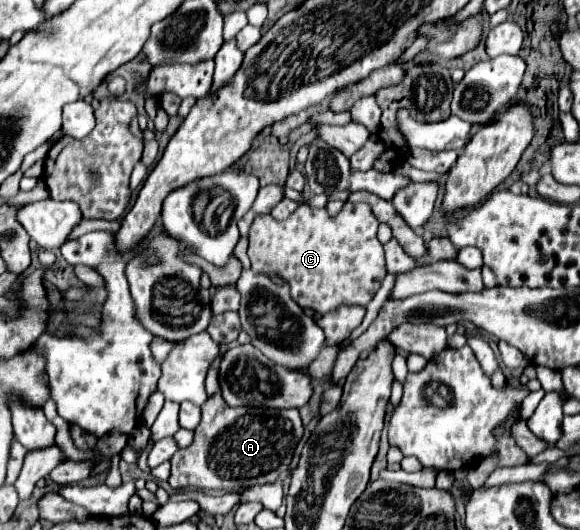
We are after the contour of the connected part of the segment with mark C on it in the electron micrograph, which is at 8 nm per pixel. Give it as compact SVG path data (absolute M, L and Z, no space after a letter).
M306 203L286 219L276 221L270 215L260 215L250 227L250 247L248 257L254 271L266 271L276 281L286 279L290 283L292 297L316 313L330 313L340 305L362 305L366 307L374 293L380 289L380 281L386 277L384 265L384 247L376 239L378 221L372 215L372 209L366 203L344 203L342 211L336 217L330 217L326 209L312 209Z

